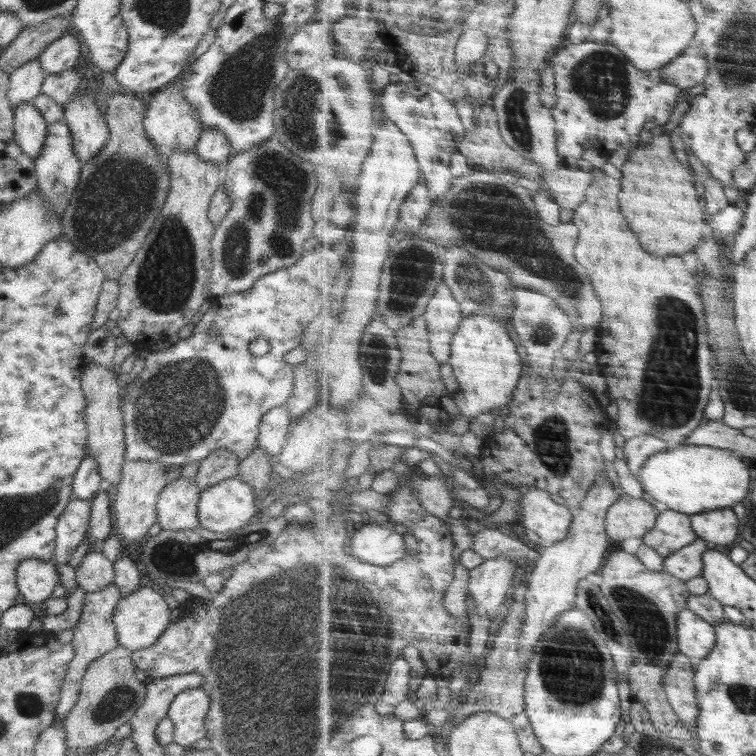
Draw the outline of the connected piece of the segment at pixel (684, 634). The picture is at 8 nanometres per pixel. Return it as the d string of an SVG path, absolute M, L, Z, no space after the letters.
M688 608L679 616L679 644L690 658L705 659L717 647L717 627Z

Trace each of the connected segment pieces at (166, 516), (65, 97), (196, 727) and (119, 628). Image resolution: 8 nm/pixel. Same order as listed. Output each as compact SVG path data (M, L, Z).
M179 477L165 485L157 498L157 522L164 530L192 530L199 525L200 490L194 478Z
M68 69L58 74L46 74L41 92L52 98L64 110L74 98L78 86L80 86L80 77L73 69Z
M201 687L177 693L168 709L168 718L174 725L173 740L188 749L191 744L206 738L205 718L210 697Z
M140 585L138 590L121 597L118 601L117 607L113 612L113 621L119 644L134 652L141 648L148 648L159 639L159 636L171 623L170 609L167 602L163 599L163 595L154 592L148 586Z

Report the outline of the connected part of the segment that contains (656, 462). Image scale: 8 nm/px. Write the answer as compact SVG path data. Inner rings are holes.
M681 445L678 448L671 448L668 452L652 456L642 468L638 480L650 496L664 502L670 509L695 515L740 504L750 494L750 486L754 478L750 474L748 464L744 462L744 457L737 452L712 446Z

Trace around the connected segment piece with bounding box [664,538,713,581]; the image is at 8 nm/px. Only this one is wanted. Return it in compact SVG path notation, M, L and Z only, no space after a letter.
M699 538L690 546L666 557L664 560L664 570L685 581L703 576L705 572L704 555L712 547L713 545L706 539Z

